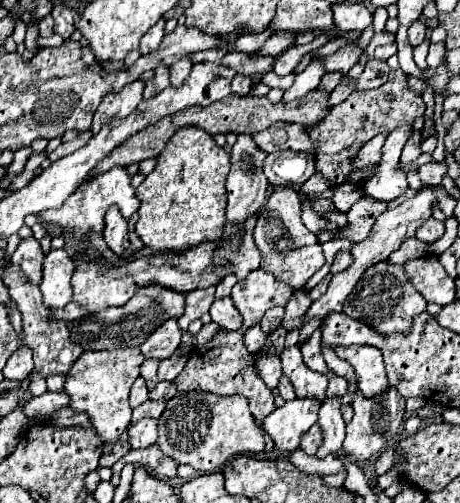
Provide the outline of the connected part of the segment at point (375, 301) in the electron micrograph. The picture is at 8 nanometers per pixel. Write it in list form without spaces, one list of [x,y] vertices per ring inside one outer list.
[[[378,262],[362,274],[352,294],[344,302],[344,312],[350,318],[360,320],[362,324],[388,338],[394,334],[406,334],[414,322],[414,316],[426,312],[426,300],[422,298],[422,294],[418,294],[418,290],[414,290],[412,282],[404,276],[402,264]]]

